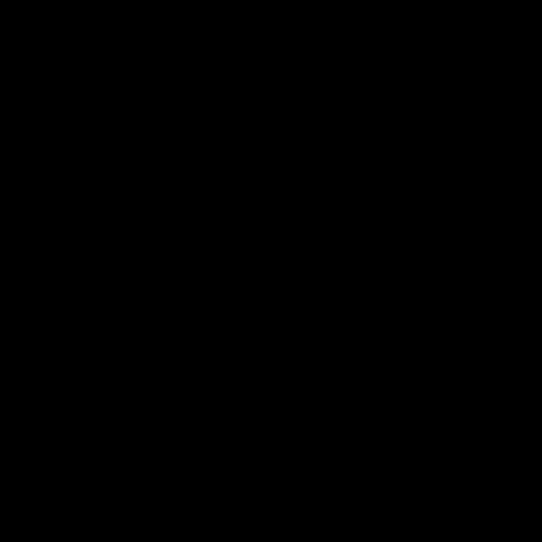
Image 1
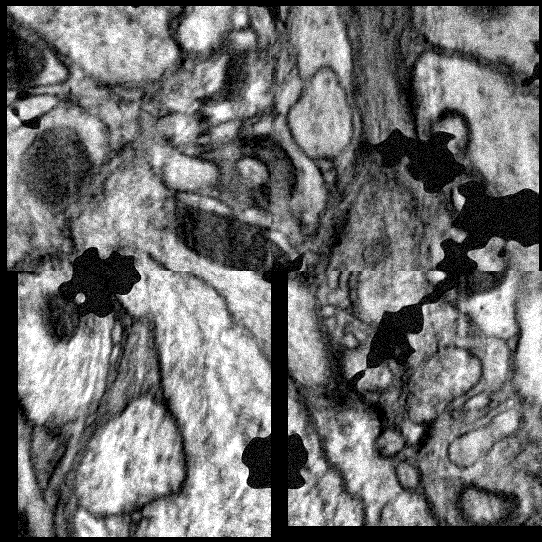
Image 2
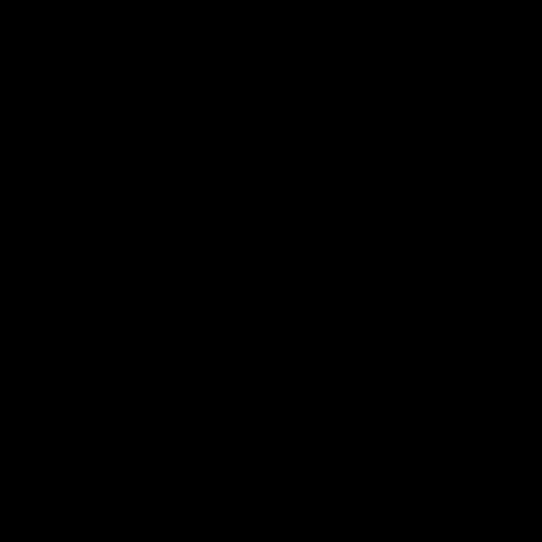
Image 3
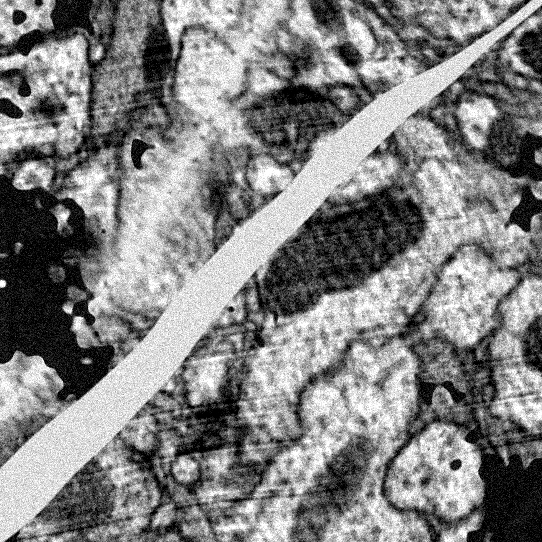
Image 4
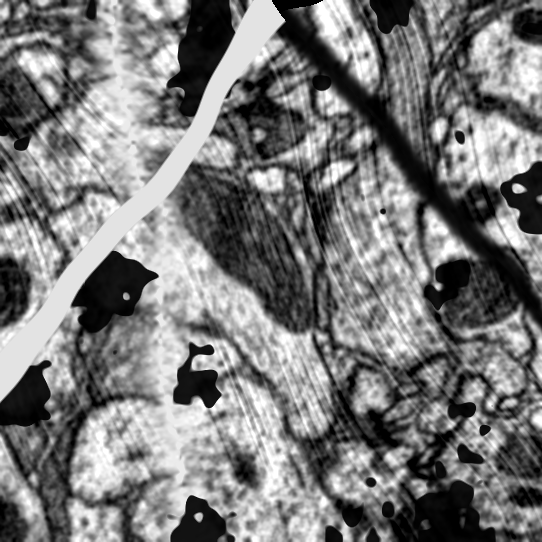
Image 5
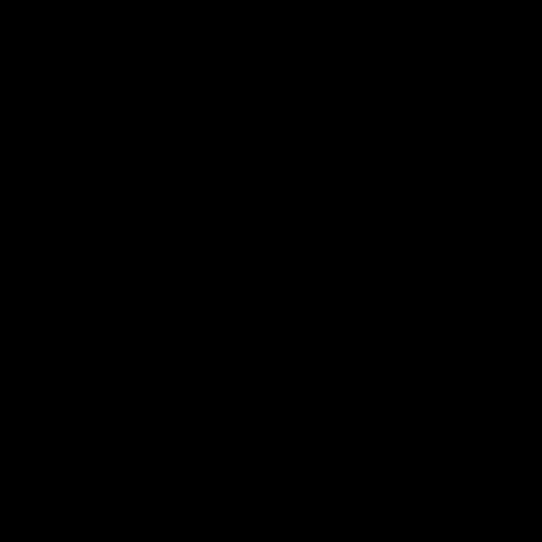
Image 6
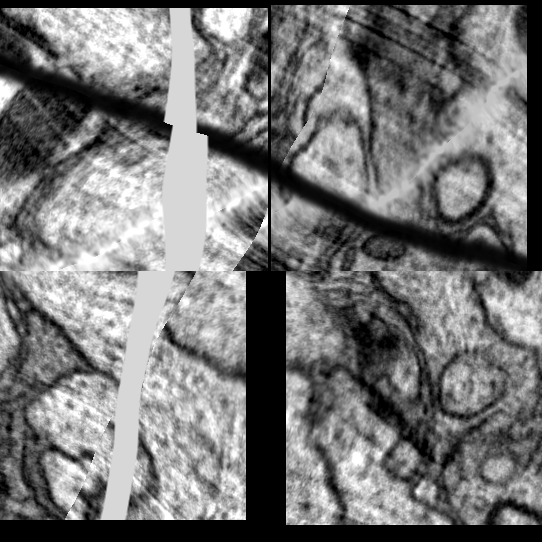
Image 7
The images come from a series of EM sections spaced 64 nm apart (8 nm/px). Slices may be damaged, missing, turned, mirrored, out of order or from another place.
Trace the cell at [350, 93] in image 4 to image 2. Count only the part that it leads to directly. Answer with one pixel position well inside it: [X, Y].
[224, 132]

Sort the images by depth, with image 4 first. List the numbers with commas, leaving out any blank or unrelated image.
4, 5, 2, 7

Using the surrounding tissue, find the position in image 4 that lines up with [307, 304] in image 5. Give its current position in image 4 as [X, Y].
[267, 291]

